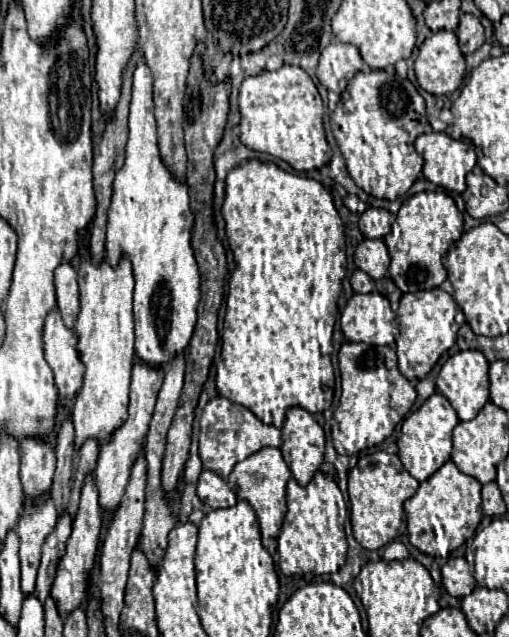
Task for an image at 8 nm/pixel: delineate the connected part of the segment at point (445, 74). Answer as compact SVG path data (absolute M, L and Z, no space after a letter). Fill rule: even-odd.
M441 30L423 42L415 60L415 74L419 86L433 96L449 96L461 86L465 58L459 56L455 32Z

